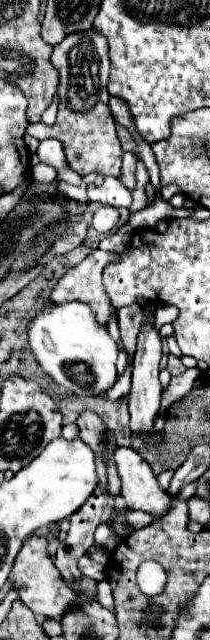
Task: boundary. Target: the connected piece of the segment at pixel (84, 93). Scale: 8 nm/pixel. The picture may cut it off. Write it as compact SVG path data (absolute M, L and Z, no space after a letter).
M77 32L73 36L67 36L61 44L53 48L51 64L59 72L59 114L57 122L53 126L47 126L43 122L28 123L26 134L37 140L57 138L65 144L65 156L67 166L77 172L81 178L97 172L101 176L121 176L121 144L115 132L115 122L109 110L109 92L107 92L107 80L109 80L109 46L107 40L95 32Z

